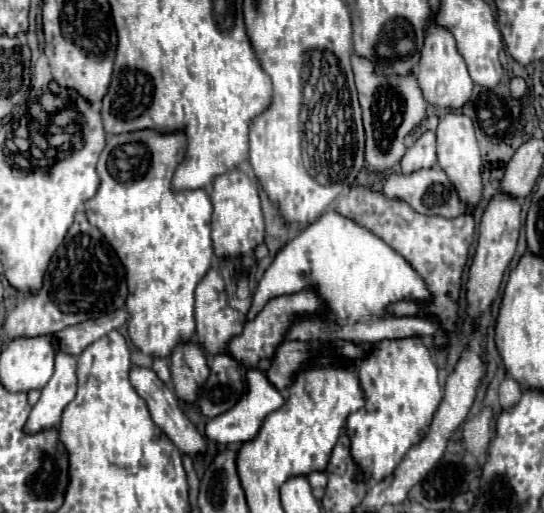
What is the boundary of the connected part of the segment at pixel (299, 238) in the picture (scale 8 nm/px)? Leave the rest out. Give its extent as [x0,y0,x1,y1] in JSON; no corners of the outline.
[247,210,439,344]

